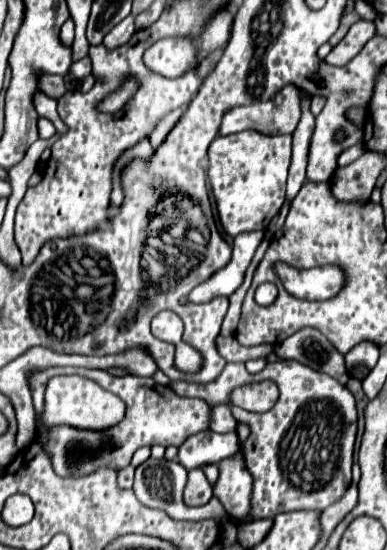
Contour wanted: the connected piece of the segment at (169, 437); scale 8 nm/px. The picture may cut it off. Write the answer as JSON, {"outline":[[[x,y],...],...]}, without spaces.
{"outline":[[[48,367],[42,371],[34,371],[30,375],[30,393],[34,399],[36,413],[44,407],[44,389],[46,381],[54,375],[68,375],[68,373],[100,373],[100,387],[108,387],[110,393],[118,395],[126,403],[126,417],[120,425],[106,429],[106,431],[82,431],[74,427],[56,427],[48,437],[48,451],[52,457],[52,465],[56,475],[88,475],[94,469],[108,465],[124,469],[130,465],[132,455],[136,449],[144,445],[176,445],[180,447],[190,435],[208,429],[210,423],[210,405],[202,399],[188,399],[176,395],[170,387],[158,385],[150,377],[112,377],[106,371],[98,369],[78,369],[78,367]]]}

